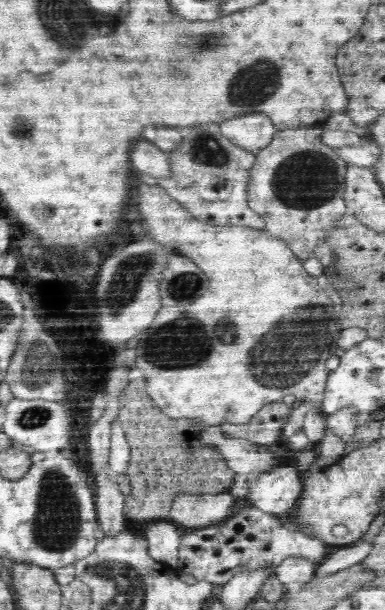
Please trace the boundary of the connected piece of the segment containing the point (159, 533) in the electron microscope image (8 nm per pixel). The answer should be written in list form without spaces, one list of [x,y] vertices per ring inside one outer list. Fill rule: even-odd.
[[[156,522],[146,526],[142,537],[148,541],[148,555],[179,570],[180,532],[168,522]]]

